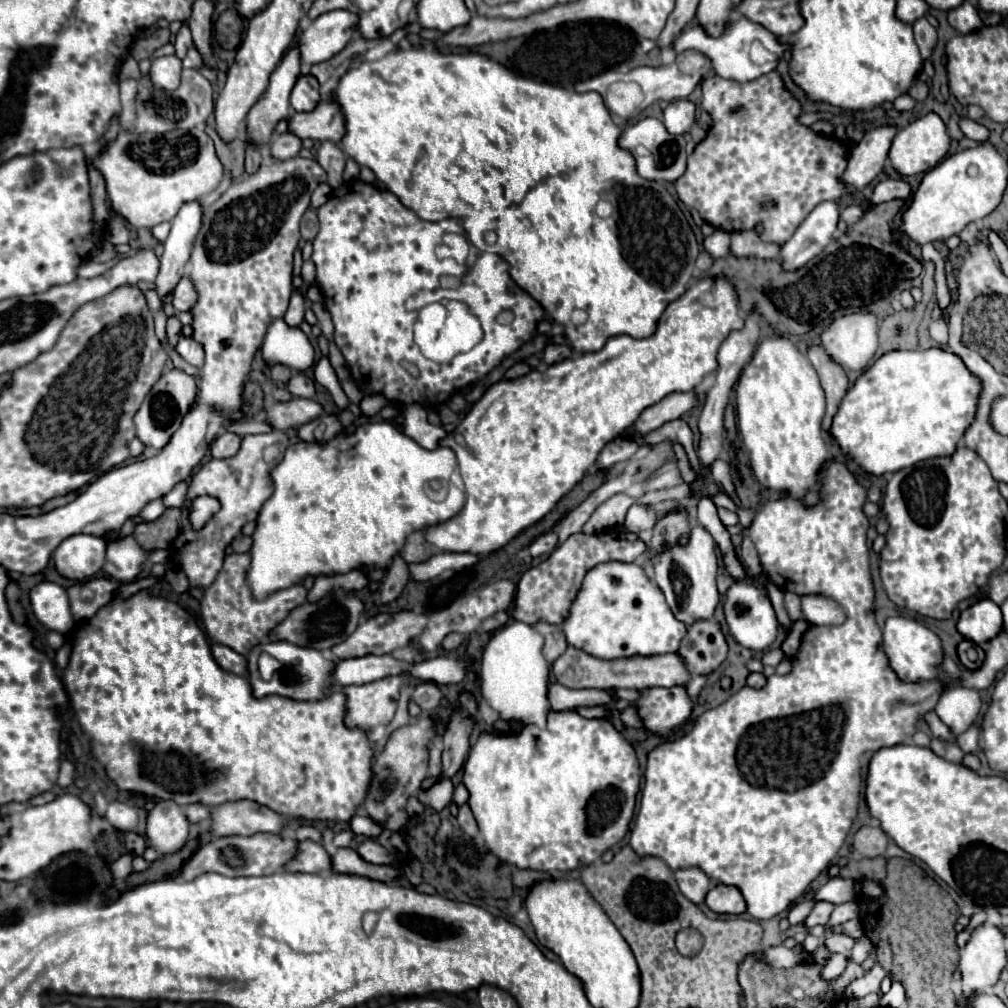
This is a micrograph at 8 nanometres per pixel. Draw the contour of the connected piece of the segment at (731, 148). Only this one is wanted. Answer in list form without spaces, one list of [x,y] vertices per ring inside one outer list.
[[[777,70],[753,80],[753,82],[735,82],[721,76],[711,76],[701,82],[703,98],[701,108],[711,116],[711,128],[701,144],[687,156],[687,170],[681,178],[675,180],[675,190],[679,200],[695,208],[705,222],[717,230],[741,232],[747,230],[747,220],[759,220],[763,226],[763,242],[783,244],[787,242],[805,216],[823,200],[855,202],[857,194],[851,194],[847,184],[841,180],[849,150],[823,134],[815,134],[809,126],[799,122],[801,102],[785,88],[781,74]]]

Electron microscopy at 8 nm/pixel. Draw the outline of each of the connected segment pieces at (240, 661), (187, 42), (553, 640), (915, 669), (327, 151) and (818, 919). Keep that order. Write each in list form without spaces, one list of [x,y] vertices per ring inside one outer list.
[[[213,644],[211,646],[211,652],[213,652],[213,658],[217,660],[217,664],[227,670],[227,672],[233,672],[233,674],[239,674],[239,676],[247,676],[247,660],[233,652],[229,646],[223,646],[223,644]]]
[[[183,24],[181,26],[181,30],[177,32],[177,38],[175,38],[175,54],[179,56],[179,58],[185,58],[185,54],[187,54],[187,50],[189,50],[189,46],[193,44],[193,40],[191,40],[191,30],[189,30],[189,26],[187,24]]]
[[[537,622],[535,628],[537,628],[537,632],[543,634],[543,638],[545,638],[543,652],[545,652],[547,662],[553,664],[565,652],[565,648],[567,648],[565,634],[563,634],[563,630],[557,624],[549,624],[549,622]]]
[[[893,616],[887,618],[885,626],[883,626],[883,650],[889,658],[891,668],[897,672],[897,676],[901,676],[903,680],[933,680],[939,678],[939,662],[943,658],[943,648],[941,648],[941,640],[937,638],[937,634],[933,634],[929,628],[925,628],[923,624],[919,624],[917,620],[911,618],[903,618],[903,616]]]
[[[323,142],[317,152],[317,162],[327,170],[327,184],[337,188],[343,182],[343,170],[345,170],[345,154],[343,150],[333,142]]]
[[[815,902],[815,908],[811,910],[811,914],[805,920],[805,926],[813,928],[813,926],[819,926],[819,924],[827,924],[833,908],[835,908],[835,904],[831,904],[831,902]]]

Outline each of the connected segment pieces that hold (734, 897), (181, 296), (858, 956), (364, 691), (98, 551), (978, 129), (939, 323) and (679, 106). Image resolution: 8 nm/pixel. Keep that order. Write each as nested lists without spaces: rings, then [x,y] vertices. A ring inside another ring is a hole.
[[[717,884],[713,890],[709,890],[705,902],[717,914],[743,914],[745,912],[743,894],[735,886]]]
[[[183,276],[173,290],[173,306],[179,312],[187,312],[193,306],[193,300],[197,300],[197,292],[193,292],[193,284],[189,284],[189,278]]]
[[[863,936],[863,938],[859,938],[859,940],[857,940],[857,944],[855,944],[853,952],[851,952],[851,958],[853,958],[855,962],[859,962],[859,964],[861,964],[861,962],[869,956],[871,948],[873,948],[873,944]]]
[[[403,674],[385,676],[375,682],[343,688],[343,692],[347,694],[345,724],[351,728],[361,726],[369,732],[381,722],[389,724],[395,716],[401,684]]]
[[[77,534],[63,540],[53,552],[53,562],[63,578],[83,582],[105,564],[107,542],[97,536]]]
[[[961,116],[959,126],[961,126],[963,134],[965,134],[967,138],[971,138],[971,140],[981,140],[981,142],[985,142],[985,140],[987,140],[987,136],[989,136],[987,128],[985,128],[985,126],[981,126],[981,124],[977,124],[977,122],[975,122],[975,120],[971,120],[971,118]]]
[[[933,320],[929,330],[931,330],[933,340],[937,340],[939,344],[947,344],[947,326],[943,320]]]
[[[687,98],[671,102],[663,114],[663,124],[671,134],[685,134],[695,124],[695,104]]]

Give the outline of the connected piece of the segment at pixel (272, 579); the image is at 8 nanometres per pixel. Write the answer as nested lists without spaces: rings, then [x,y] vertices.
[[[369,422],[359,426],[353,434],[339,434],[337,438],[333,438],[329,444],[301,444],[297,442],[295,446],[289,446],[285,452],[283,462],[271,472],[271,478],[275,482],[275,492],[273,496],[263,504],[259,518],[257,518],[257,530],[253,534],[253,546],[251,546],[251,568],[247,574],[247,582],[253,588],[253,596],[257,598],[265,598],[267,594],[287,588],[289,584],[297,584],[301,582],[305,576],[313,576],[313,574],[345,574],[349,570],[367,566],[379,566],[385,568],[391,564],[391,558],[395,554],[401,552],[407,534],[415,532],[415,530],[425,530],[425,526],[429,524],[439,524],[445,522],[449,518],[453,518],[465,504],[465,494],[451,484],[451,474],[457,466],[457,458],[453,456],[451,448],[435,448],[435,450],[425,450],[421,448],[415,440],[411,440],[409,436],[405,436],[403,432],[399,432],[395,426],[391,426],[389,422]]]

